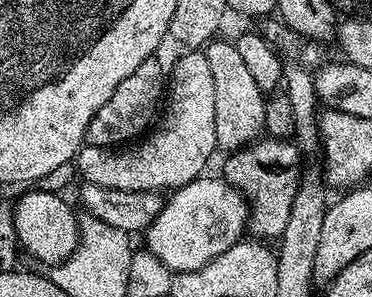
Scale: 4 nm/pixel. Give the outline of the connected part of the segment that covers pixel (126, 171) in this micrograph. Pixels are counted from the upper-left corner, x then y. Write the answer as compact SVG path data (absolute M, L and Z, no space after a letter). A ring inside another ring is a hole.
M185 50L181 53L173 68L171 64L167 76L163 115L144 139L120 148L100 148L86 143L77 151L75 165L81 171L80 179L84 183L119 190L164 193L165 188L182 188L208 169L205 167L209 159L213 152L218 151L215 138L215 82L204 51Z

